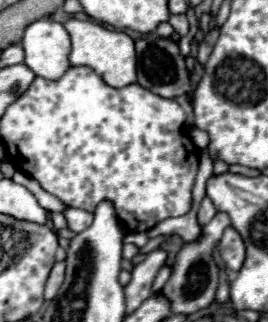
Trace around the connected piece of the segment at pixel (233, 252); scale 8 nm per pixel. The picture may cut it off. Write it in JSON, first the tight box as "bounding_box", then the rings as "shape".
{"bounding_box":[218,228,244,270],"shape":[[[226,228],[222,238],[220,238],[220,244],[218,244],[218,250],[220,250],[220,256],[226,264],[226,268],[230,270],[240,270],[242,268],[242,262],[244,262],[244,242],[240,238],[240,234],[234,230],[234,228]]]}

